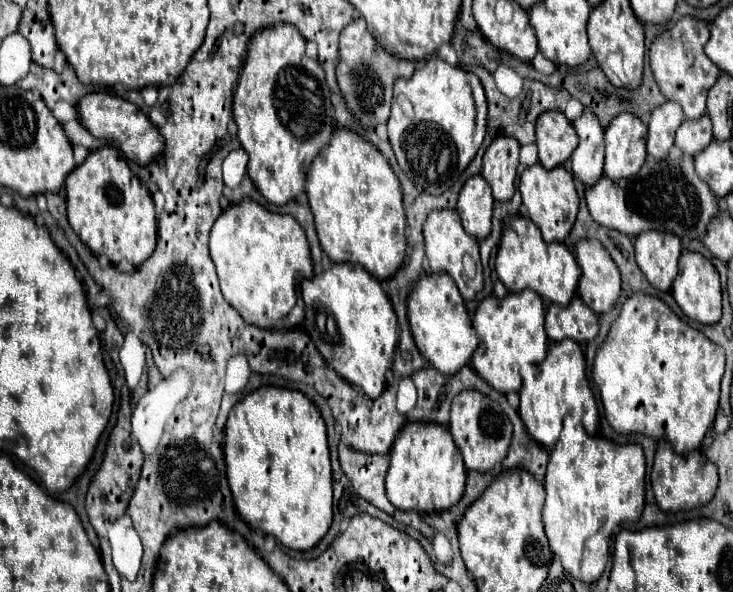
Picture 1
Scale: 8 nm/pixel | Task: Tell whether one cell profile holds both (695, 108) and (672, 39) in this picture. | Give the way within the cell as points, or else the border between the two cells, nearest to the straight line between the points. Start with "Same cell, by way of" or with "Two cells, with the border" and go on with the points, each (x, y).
Same cell, by way of (689, 110), (689, 94)

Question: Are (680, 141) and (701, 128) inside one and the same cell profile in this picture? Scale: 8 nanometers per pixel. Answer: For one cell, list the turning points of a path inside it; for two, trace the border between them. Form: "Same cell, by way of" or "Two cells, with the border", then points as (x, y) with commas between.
Same cell, by way of (689, 129)

